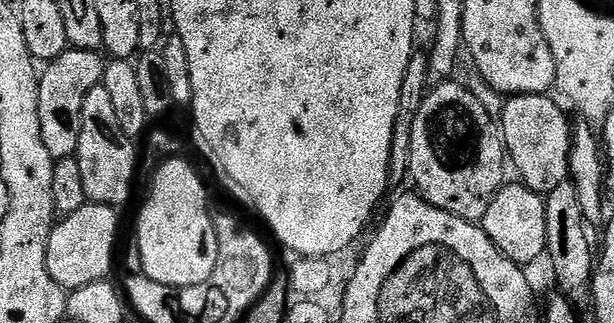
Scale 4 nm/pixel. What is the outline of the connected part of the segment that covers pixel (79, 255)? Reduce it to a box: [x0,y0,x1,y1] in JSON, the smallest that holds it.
[46,202,120,288]

